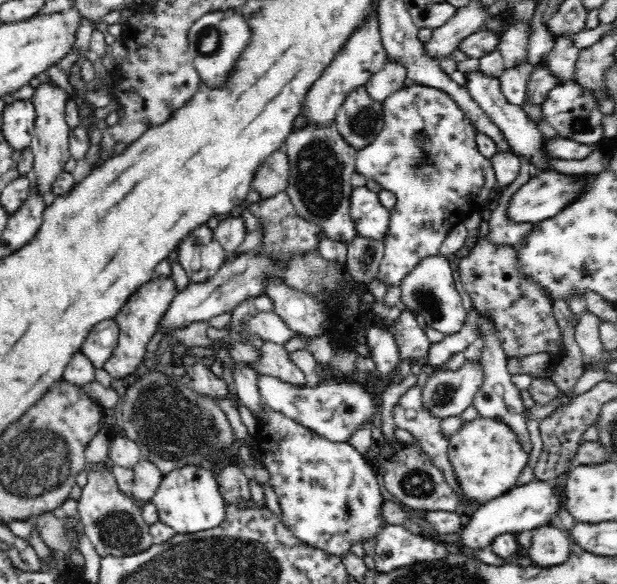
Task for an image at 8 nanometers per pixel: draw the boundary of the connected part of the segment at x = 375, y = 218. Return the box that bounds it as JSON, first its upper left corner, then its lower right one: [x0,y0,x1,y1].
[349,185,389,240]

